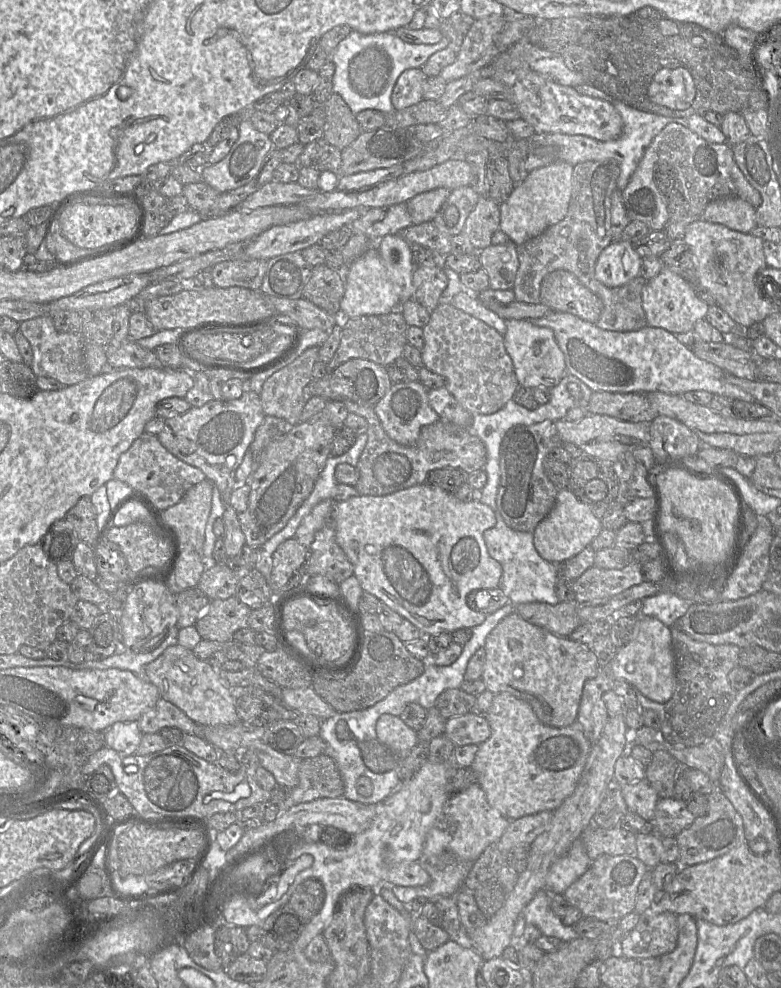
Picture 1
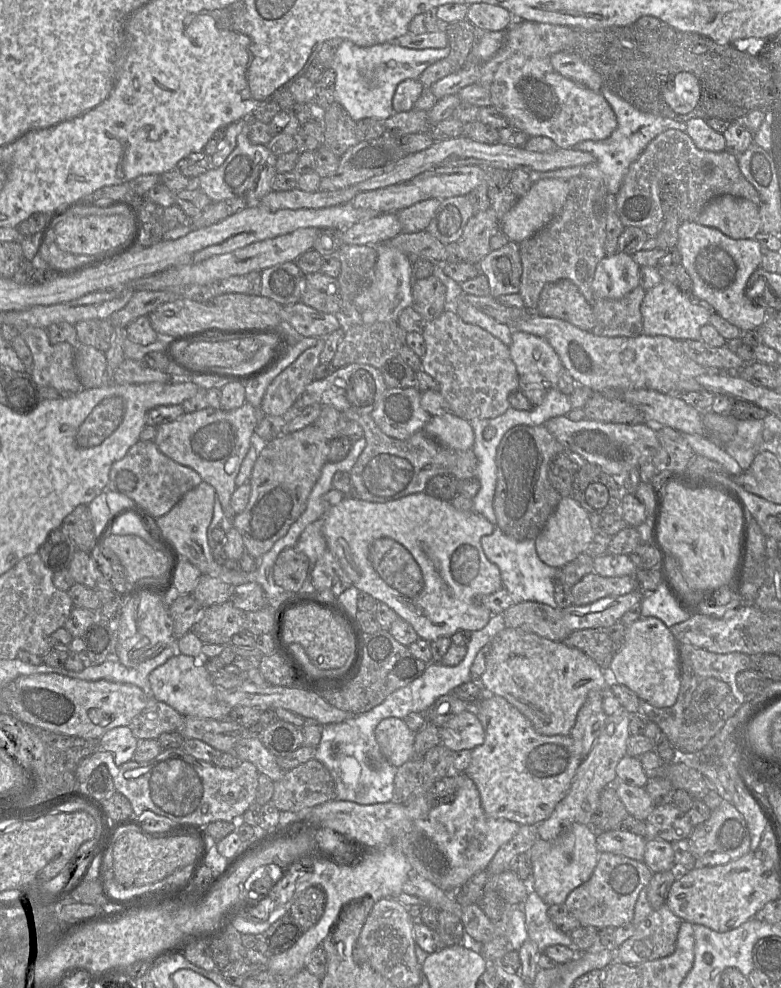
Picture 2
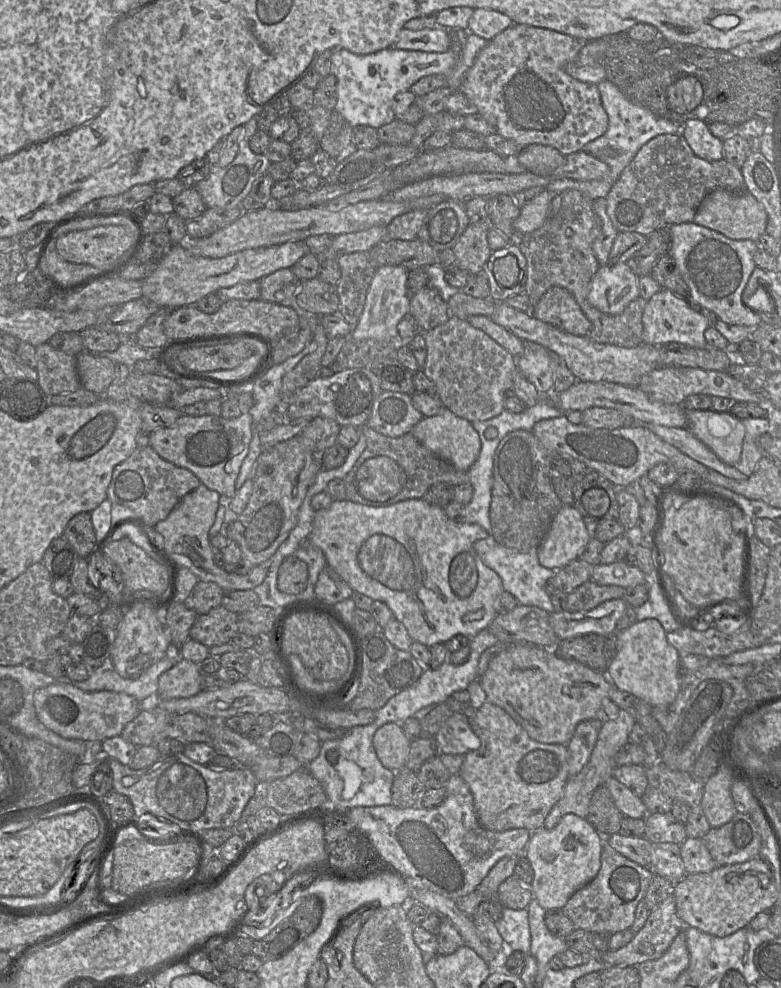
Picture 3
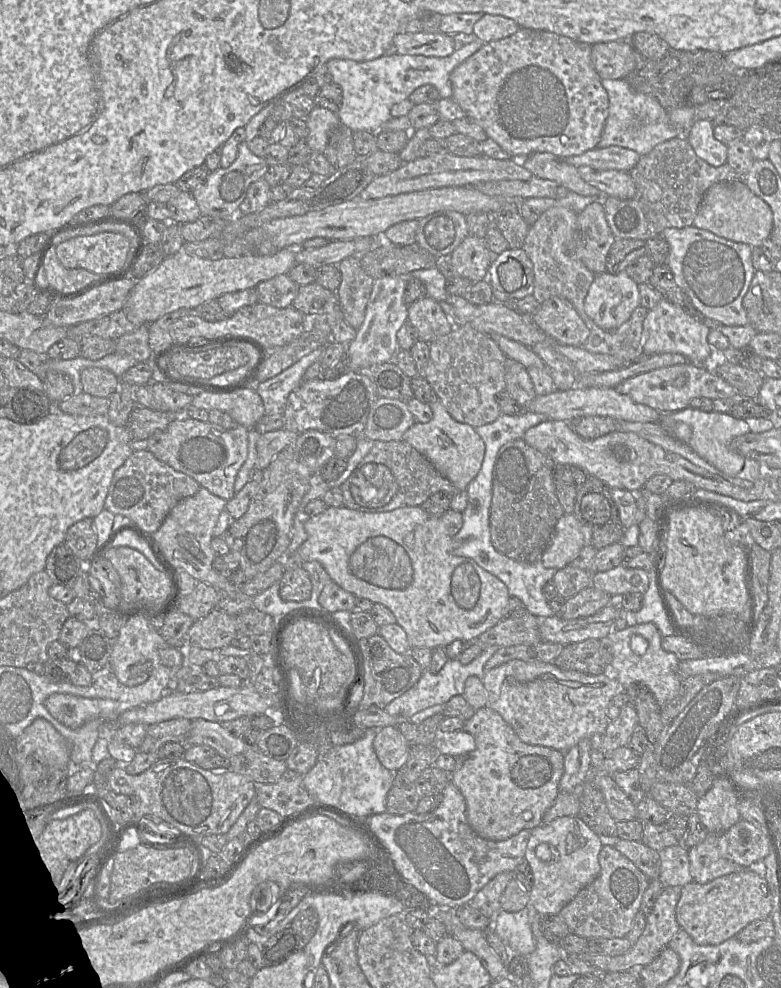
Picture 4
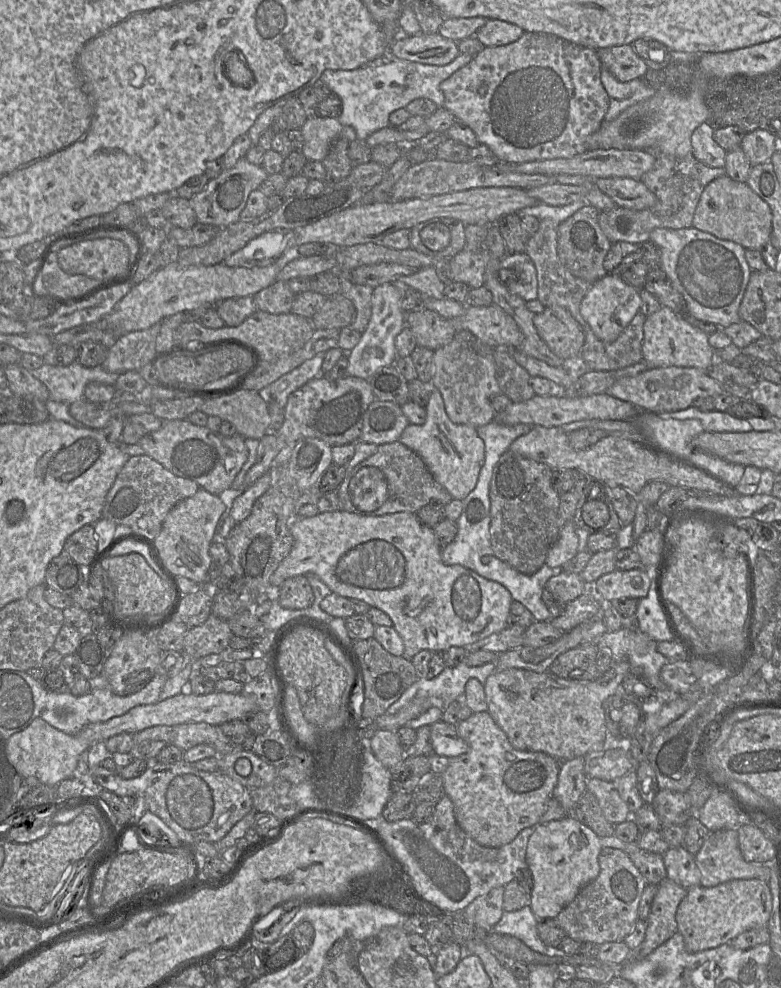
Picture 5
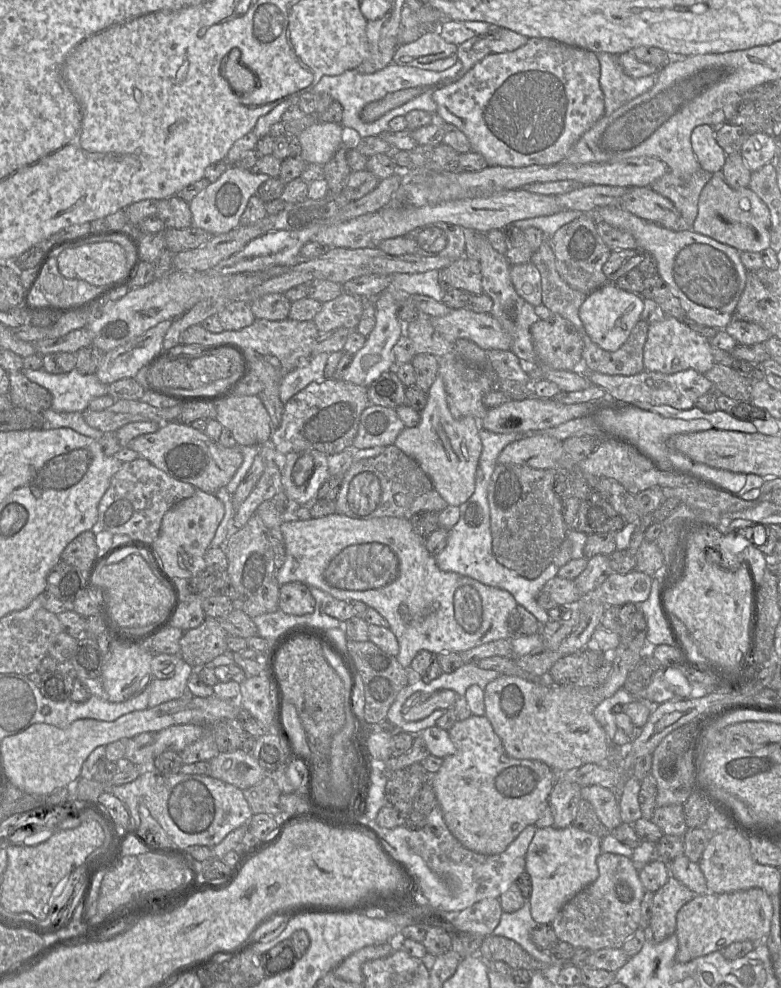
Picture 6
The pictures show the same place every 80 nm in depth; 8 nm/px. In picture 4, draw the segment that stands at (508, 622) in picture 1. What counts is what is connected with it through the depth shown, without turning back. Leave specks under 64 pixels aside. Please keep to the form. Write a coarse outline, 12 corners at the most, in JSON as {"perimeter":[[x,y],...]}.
{"perimeter":[[511,660],[487,706],[522,742],[596,740],[620,691],[609,672]]}

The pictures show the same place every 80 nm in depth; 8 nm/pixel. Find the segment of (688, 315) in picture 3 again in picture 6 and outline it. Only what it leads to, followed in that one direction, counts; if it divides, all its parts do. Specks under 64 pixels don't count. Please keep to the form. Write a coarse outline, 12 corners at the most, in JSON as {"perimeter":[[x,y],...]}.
{"perimeter":[[672,316],[650,323],[644,370],[714,367],[710,341]]}

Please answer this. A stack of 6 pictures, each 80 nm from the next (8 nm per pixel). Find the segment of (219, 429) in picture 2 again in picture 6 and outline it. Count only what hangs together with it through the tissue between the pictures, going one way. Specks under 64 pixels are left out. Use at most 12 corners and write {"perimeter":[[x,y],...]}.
{"perimeter":[[180,421],[127,447],[169,476],[212,494],[243,462]]}

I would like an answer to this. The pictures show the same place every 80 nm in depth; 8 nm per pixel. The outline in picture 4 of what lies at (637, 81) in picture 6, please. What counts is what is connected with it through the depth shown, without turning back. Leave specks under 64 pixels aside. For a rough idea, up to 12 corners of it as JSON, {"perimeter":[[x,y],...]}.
{"perimeter":[[601,79],[608,117],[596,148],[642,156],[677,137],[656,98]]}

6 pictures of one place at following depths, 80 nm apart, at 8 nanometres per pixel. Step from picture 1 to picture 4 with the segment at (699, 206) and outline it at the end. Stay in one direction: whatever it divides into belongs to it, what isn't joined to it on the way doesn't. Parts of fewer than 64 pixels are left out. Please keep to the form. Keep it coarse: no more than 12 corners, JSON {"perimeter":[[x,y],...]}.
{"perimeter":[[687,139],[642,155],[632,199],[605,196],[616,239],[692,226],[706,191],[741,179]]}

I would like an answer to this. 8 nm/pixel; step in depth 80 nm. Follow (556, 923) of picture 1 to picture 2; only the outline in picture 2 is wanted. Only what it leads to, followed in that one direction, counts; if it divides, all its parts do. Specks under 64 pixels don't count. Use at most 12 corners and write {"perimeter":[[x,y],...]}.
{"perimeter":[[532,889],[521,906],[528,937],[539,953],[552,945],[572,946],[569,934],[548,917]]}

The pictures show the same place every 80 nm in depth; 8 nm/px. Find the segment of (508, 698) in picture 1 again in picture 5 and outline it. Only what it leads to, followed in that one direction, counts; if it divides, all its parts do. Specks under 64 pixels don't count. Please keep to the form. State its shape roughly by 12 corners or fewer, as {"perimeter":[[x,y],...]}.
{"perimeter":[[488,711],[456,725],[445,795],[481,846],[539,824],[560,762]]}

